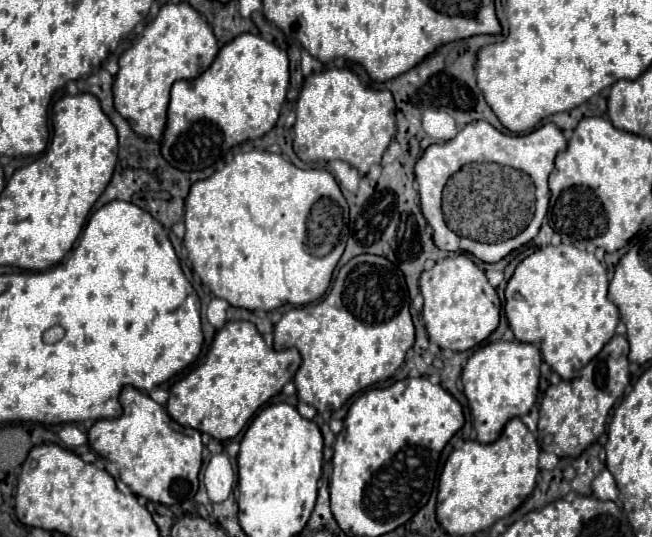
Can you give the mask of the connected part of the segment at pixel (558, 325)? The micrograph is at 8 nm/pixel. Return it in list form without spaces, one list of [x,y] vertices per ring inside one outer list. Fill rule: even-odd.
[[[565,244],[547,246],[517,266],[505,288],[505,314],[515,338],[535,344],[545,362],[563,380],[569,380],[615,336],[619,310],[607,298],[607,288],[607,268],[595,254]]]

